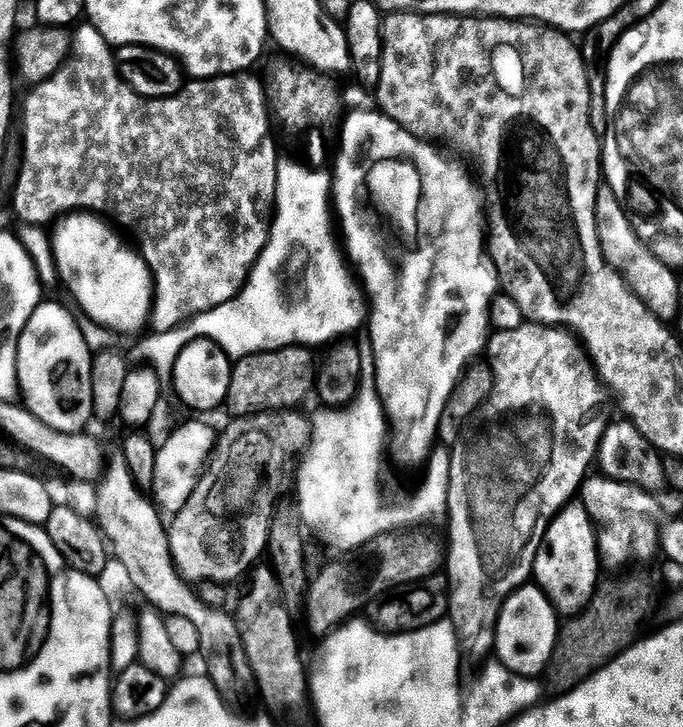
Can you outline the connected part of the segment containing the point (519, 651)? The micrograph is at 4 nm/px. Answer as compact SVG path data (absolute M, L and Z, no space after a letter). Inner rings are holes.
M535 586L517 588L504 601L504 608L496 623L495 659L514 674L529 678L539 677L539 672L541 671L541 675L552 663L552 654L556 650L561 632L562 624L558 613L542 589Z

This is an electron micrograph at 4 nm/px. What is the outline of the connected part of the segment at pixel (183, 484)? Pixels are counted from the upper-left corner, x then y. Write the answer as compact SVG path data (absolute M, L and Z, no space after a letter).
M192 418L189 424L184 424L168 441L159 445L156 454L156 469L152 479L151 493L156 494L154 504L161 513L169 517L176 516L186 506L190 494L199 486L200 481L213 459L218 447L218 432L208 424L203 424L203 419Z

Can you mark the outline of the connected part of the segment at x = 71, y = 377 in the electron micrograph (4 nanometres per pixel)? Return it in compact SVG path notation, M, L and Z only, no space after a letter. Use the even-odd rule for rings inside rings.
M42 302L34 310L26 330L22 330L18 342L18 362L16 377L20 383L18 392L23 407L34 414L46 426L59 432L83 433L88 423L93 423L92 414L92 358L93 349L88 349L88 340L80 329L80 324L60 304Z

